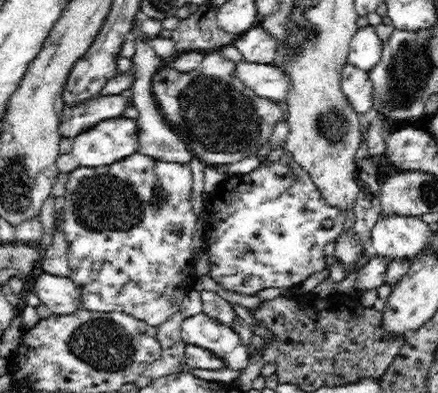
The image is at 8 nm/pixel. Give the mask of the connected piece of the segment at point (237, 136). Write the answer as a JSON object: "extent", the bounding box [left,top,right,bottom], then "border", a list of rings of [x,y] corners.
{"extent":[151,51,285,166],"border":[[[211,51],[204,53],[204,60],[192,72],[181,73],[166,63],[152,76],[151,90],[158,100],[158,108],[195,156],[209,166],[231,165],[251,154],[256,155],[269,142],[274,126],[285,117],[283,105],[258,96],[238,78],[235,64],[218,52]]]}

